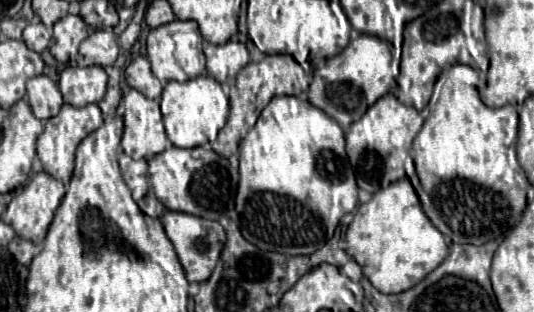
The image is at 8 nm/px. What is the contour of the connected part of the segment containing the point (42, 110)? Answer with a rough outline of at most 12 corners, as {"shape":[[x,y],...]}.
{"shape":[[45,74],[27,80],[27,100],[43,122],[57,116],[63,96]]}

